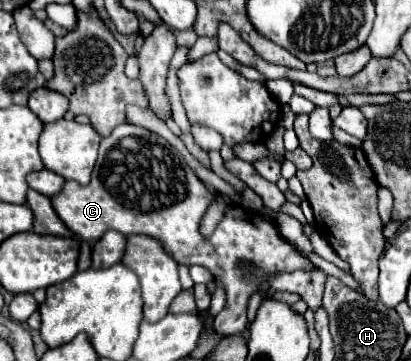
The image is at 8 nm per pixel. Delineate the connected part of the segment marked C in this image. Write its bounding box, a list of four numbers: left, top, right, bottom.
[52,124,314,336]

